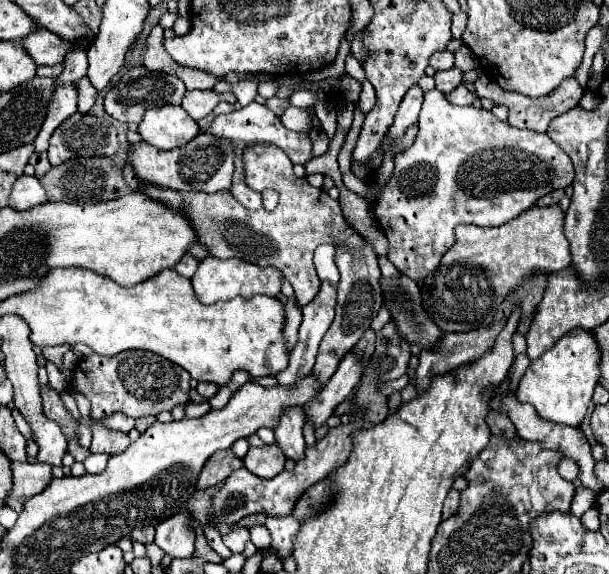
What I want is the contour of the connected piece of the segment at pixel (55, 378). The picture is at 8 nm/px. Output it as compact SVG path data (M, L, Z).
M47 362L45 365L48 374L49 385L51 388L61 393L62 388L66 387L67 383L65 380L62 380L62 374L58 370L57 366L52 362Z

